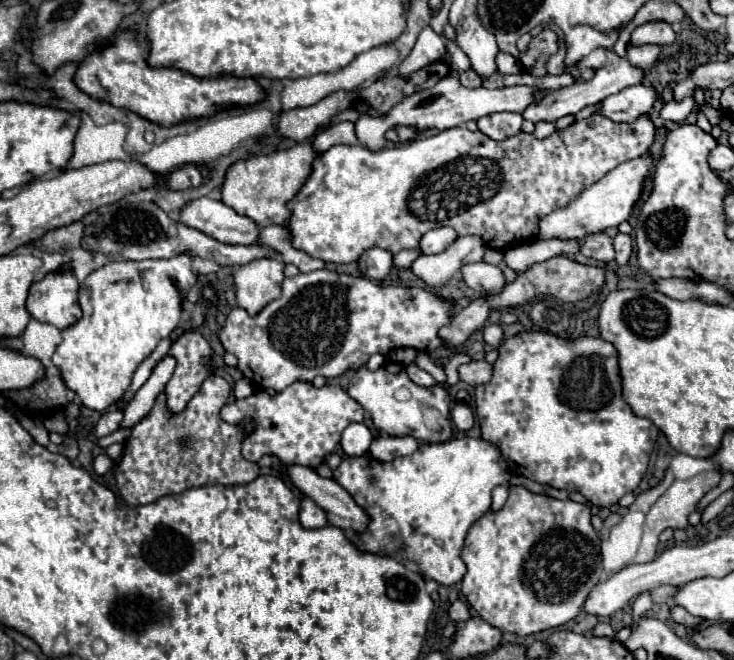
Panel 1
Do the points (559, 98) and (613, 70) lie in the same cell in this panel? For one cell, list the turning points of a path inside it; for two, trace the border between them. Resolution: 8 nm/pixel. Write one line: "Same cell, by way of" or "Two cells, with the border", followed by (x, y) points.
Same cell, by way of (606, 80)

